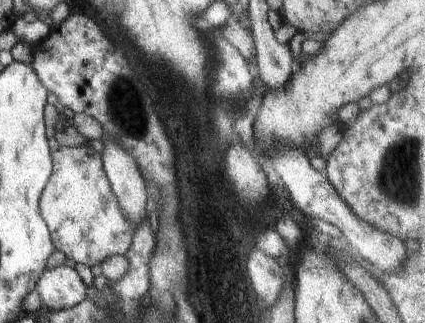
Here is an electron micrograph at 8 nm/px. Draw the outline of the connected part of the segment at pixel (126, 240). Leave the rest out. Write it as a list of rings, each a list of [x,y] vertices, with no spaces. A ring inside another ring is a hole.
[[[54,138],[48,140],[48,147],[51,151],[53,170],[49,182],[43,189],[39,210],[41,218],[47,225],[54,250],[89,268],[104,263],[109,257],[125,256],[131,248],[135,227],[127,220],[118,205],[103,170],[102,155],[91,146],[81,145],[73,148],[59,146]]]

